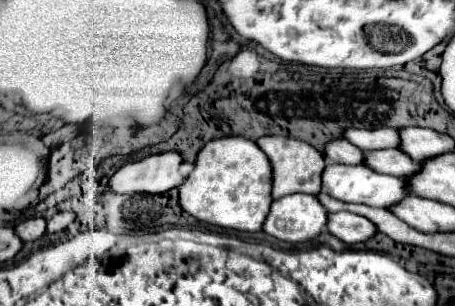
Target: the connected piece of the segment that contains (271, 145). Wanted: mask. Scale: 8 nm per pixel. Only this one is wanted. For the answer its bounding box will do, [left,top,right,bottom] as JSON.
[257,136,325,198]

